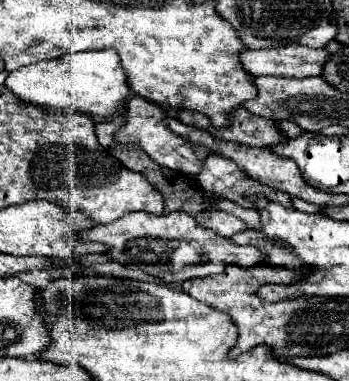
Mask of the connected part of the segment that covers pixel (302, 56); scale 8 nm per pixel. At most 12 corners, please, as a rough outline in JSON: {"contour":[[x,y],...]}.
{"contour":[[305,46],[245,50],[253,76],[321,76],[329,50]]}

